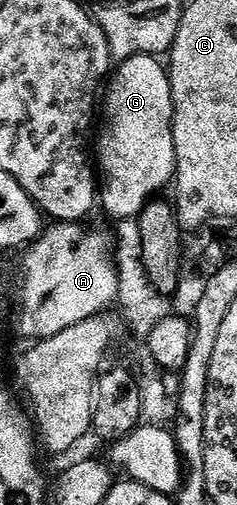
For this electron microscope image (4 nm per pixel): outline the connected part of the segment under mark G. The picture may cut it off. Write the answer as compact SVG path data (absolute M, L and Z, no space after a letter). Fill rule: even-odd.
M144 53L120 62L112 70L111 80L103 93L103 120L99 125L101 142L97 145L97 153L95 149L95 161L99 166L100 180L103 182L99 189L99 201L103 209L105 205L106 211L121 221L127 220L128 217L140 217L141 212L148 209L154 198L160 194L157 193L160 189L165 189L168 185L170 188L177 172L169 70L162 62L160 65L157 61L160 60L156 56Z

